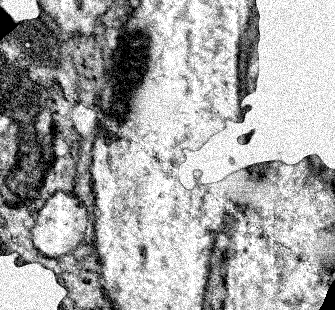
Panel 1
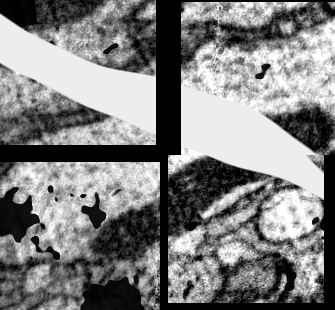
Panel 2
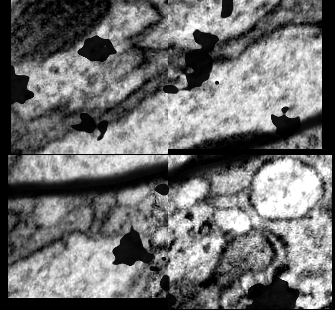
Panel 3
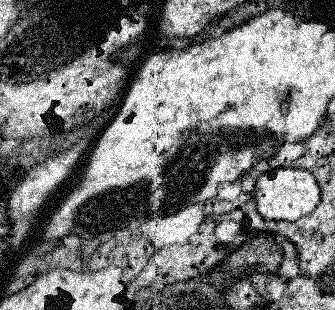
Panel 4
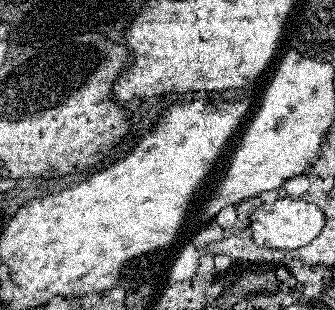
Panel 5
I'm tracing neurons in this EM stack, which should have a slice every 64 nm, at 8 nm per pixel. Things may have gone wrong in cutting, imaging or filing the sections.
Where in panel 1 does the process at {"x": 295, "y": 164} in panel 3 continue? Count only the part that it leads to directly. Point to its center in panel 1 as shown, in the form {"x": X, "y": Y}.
{"x": 61, "y": 224}

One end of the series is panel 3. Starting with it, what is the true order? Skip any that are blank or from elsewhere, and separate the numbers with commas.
3, 2, 4, 5, 1

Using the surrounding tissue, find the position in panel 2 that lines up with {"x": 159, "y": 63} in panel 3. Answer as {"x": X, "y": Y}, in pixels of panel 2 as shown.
{"x": 196, "y": 36}

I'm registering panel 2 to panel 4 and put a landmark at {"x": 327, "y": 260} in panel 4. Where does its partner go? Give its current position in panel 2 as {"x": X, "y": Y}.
{"x": 316, "y": 279}

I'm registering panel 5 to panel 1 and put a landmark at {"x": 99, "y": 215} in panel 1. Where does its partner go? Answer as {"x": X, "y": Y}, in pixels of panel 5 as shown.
{"x": 240, "y": 191}

